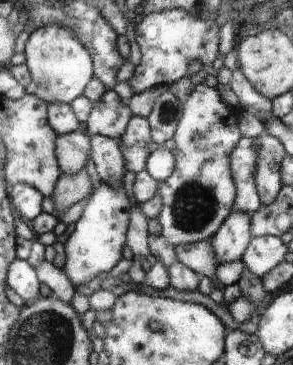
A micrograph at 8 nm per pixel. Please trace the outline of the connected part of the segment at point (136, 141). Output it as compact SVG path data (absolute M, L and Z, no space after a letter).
M133 116L129 120L128 130L122 135L122 144L119 146L126 171L137 173L146 168L146 160L150 156L150 129L146 118Z

